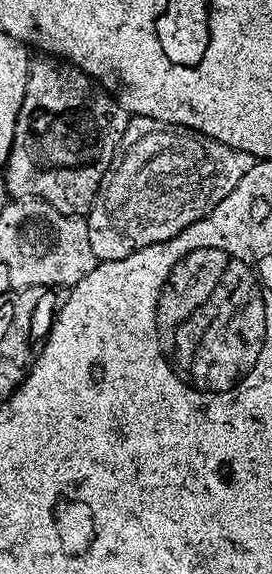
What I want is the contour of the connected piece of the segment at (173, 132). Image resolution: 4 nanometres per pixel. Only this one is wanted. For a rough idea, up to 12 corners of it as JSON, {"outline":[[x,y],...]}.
{"outline":[[132,116],[85,217],[96,262],[173,239],[252,164]]}

